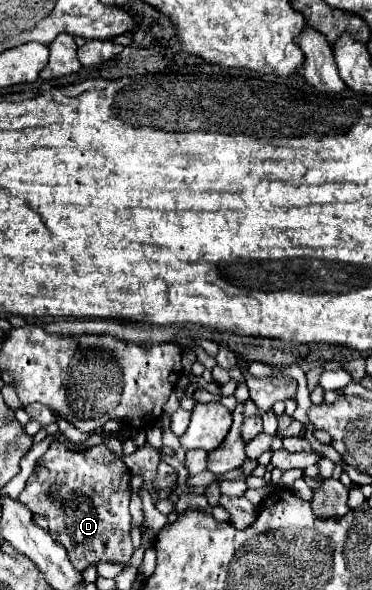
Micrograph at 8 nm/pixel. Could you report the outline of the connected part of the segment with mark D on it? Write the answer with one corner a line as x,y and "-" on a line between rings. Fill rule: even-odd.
53,441
47,453
39,459
33,475
27,479
19,501
33,513
47,517
51,537
65,547
77,571
97,561
127,563
133,545
129,539
131,515
131,471
105,445
91,447
85,453
69,451
63,443

